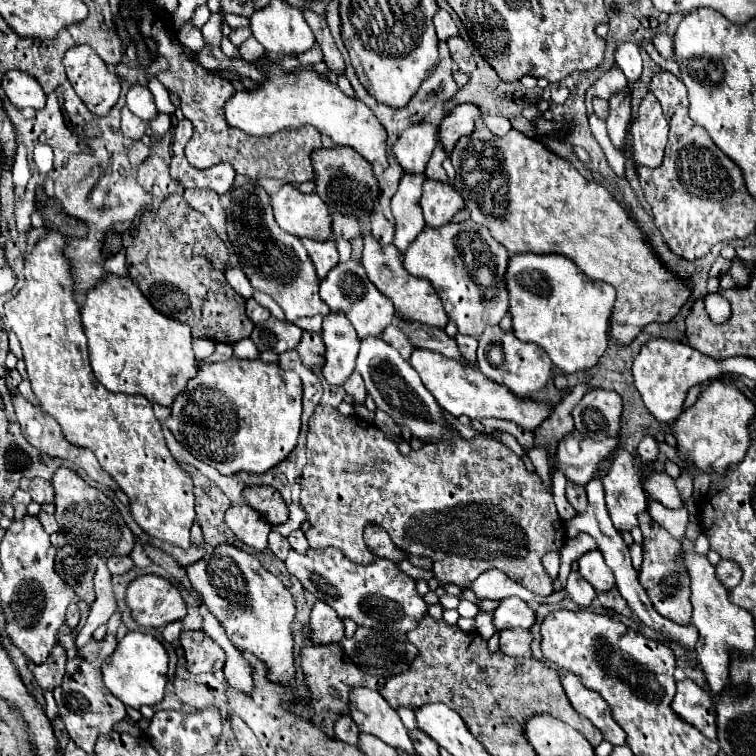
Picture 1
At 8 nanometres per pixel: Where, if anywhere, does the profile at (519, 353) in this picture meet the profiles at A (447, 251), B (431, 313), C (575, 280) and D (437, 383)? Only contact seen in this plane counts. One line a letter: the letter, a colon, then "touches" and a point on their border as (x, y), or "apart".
A: touches (487, 326)
B: apart
C: touches (534, 343)
D: touches (501, 383)

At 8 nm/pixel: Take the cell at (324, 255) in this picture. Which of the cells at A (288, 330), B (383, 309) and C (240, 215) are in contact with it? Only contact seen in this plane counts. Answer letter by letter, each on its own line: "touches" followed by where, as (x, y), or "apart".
A: apart
B: touches (330, 270)
C: touches (310, 259)

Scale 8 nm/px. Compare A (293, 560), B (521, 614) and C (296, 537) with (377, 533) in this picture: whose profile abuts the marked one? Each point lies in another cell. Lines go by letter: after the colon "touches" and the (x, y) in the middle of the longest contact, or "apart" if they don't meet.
A: touches (386, 559)
B: apart
C: apart

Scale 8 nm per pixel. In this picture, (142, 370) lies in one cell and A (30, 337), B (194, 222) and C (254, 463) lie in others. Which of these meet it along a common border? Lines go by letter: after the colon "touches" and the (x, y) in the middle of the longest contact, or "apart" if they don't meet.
A: touches (92, 370)
B: touches (159, 311)
C: touches (185, 386)

